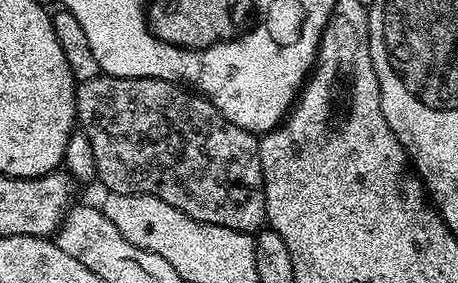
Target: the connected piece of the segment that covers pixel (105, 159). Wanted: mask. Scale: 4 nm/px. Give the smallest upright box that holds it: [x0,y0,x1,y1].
[76,72,268,232]

